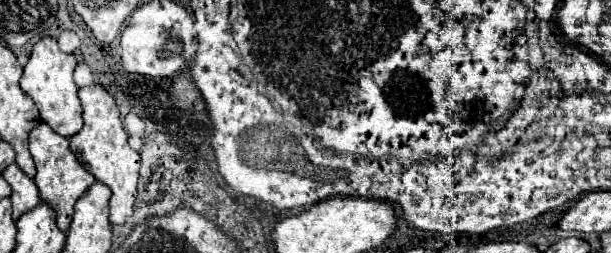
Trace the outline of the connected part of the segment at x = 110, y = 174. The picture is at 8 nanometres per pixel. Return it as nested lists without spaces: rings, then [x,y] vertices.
[[[89,84],[79,88],[79,100],[83,106],[85,126],[79,134],[71,138],[71,150],[79,156],[81,164],[95,176],[97,182],[109,186],[109,222],[113,226],[125,224],[133,214],[133,202],[137,196],[137,180],[139,180],[139,154],[129,146],[127,132],[123,130],[119,108],[113,96],[101,84]]]

